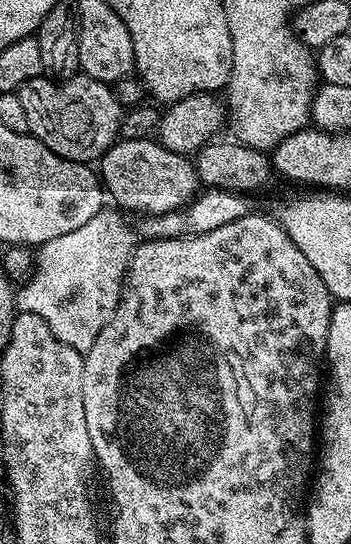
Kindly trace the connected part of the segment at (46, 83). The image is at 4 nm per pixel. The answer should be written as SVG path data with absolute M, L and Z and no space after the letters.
M83 72L77 73L75 78L63 80L41 76L26 80L18 93L26 112L28 133L46 144L50 152L66 160L95 163L120 138L122 107L109 83L89 78Z

